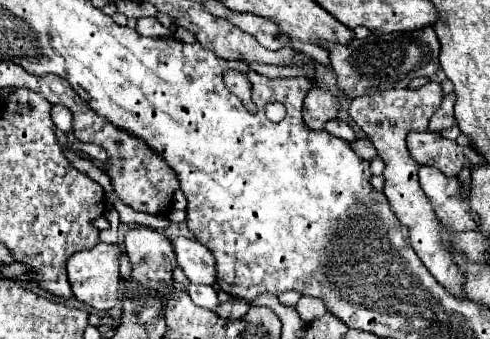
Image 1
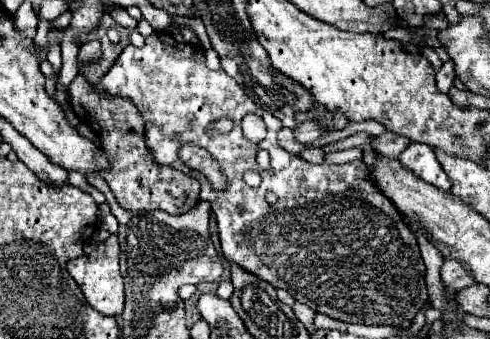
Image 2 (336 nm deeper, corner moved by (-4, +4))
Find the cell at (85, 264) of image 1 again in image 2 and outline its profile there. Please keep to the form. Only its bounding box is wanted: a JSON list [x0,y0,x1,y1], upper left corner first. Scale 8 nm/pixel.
[68,234,124,316]

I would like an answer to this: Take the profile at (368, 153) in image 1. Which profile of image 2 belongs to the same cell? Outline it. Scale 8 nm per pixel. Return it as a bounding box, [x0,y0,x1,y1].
[300,146,326,162]

